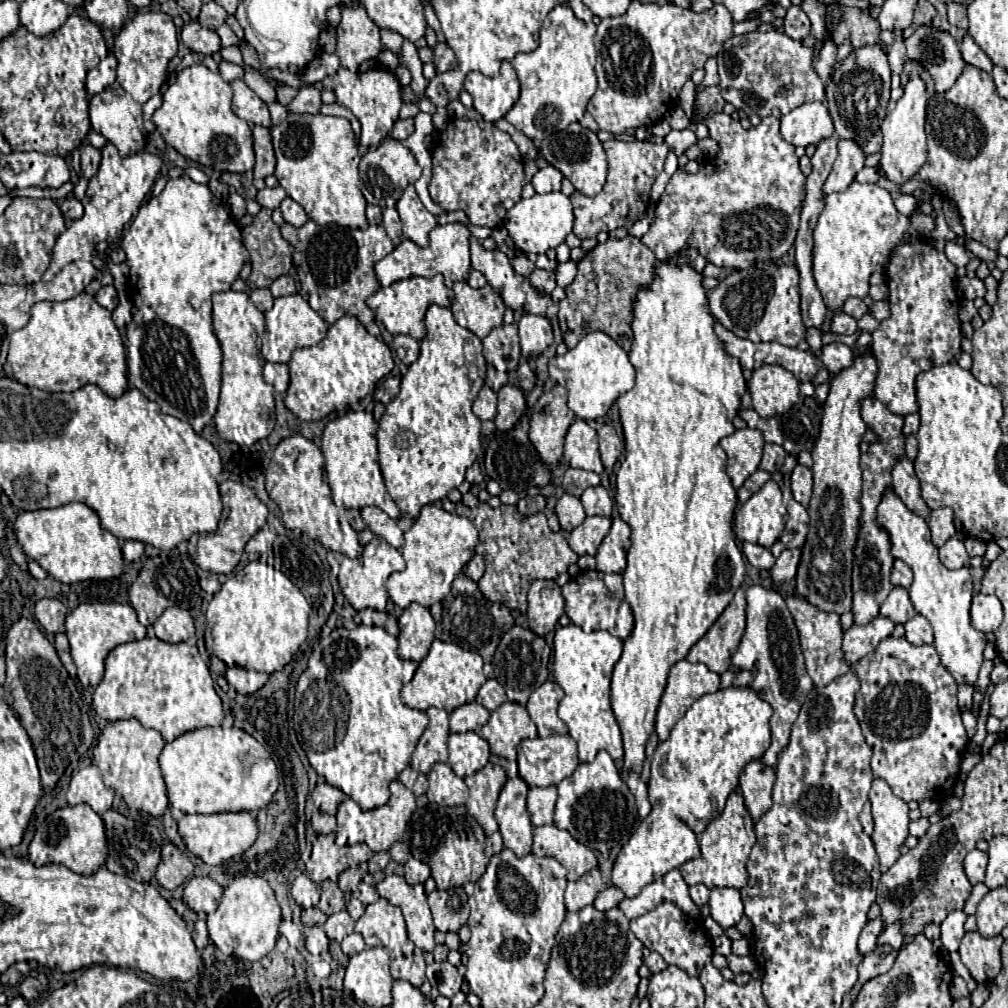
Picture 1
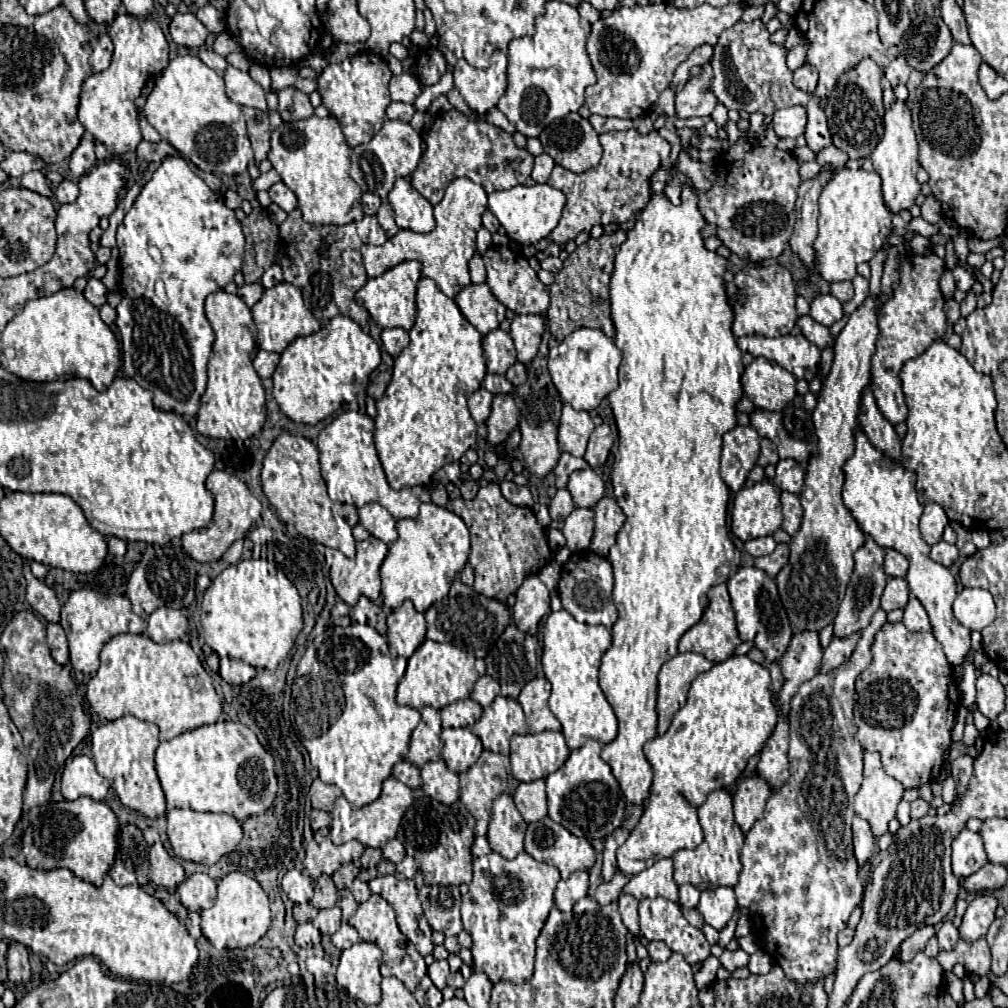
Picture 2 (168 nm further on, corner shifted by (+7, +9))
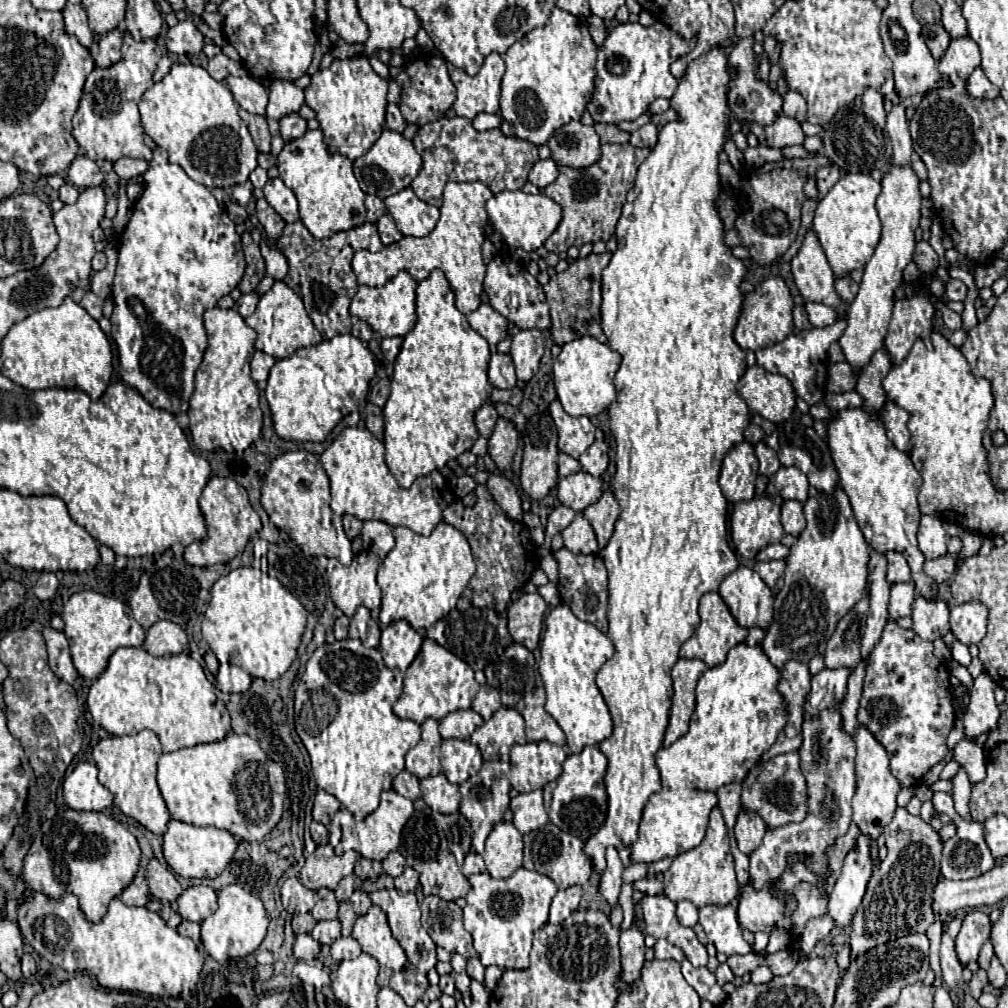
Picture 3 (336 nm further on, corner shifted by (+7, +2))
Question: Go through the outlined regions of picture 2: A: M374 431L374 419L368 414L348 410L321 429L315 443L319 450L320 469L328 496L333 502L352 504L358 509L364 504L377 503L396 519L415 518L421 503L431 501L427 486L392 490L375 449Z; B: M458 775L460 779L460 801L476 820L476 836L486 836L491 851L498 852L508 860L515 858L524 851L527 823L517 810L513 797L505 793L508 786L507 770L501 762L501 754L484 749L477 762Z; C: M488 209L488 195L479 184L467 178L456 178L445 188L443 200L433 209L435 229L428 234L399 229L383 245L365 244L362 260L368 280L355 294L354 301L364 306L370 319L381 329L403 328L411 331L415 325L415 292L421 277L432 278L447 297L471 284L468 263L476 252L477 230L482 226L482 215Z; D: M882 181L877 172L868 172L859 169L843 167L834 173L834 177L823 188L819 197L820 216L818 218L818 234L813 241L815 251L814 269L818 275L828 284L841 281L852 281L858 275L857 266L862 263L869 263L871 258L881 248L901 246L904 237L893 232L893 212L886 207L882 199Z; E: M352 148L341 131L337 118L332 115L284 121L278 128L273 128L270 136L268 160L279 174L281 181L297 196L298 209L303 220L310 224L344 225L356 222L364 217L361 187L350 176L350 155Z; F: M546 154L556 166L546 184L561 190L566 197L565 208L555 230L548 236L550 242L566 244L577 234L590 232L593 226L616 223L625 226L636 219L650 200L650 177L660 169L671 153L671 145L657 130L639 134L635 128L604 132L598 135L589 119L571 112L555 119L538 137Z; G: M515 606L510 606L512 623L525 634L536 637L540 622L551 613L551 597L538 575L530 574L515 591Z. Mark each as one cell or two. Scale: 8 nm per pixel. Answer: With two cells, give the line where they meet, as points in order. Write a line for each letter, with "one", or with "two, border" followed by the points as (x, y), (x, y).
A: one
B: two, border (504, 792), (491, 803), (486, 835)
C: two, border (422, 276), (421, 265), (416, 260), (405, 260), (390, 267), (381, 275), (368, 277)
D: one
E: one
F: two, border (599, 135), (598, 141), (602, 152), (595, 167), (576, 174), (565, 167), (556, 165)
G: one

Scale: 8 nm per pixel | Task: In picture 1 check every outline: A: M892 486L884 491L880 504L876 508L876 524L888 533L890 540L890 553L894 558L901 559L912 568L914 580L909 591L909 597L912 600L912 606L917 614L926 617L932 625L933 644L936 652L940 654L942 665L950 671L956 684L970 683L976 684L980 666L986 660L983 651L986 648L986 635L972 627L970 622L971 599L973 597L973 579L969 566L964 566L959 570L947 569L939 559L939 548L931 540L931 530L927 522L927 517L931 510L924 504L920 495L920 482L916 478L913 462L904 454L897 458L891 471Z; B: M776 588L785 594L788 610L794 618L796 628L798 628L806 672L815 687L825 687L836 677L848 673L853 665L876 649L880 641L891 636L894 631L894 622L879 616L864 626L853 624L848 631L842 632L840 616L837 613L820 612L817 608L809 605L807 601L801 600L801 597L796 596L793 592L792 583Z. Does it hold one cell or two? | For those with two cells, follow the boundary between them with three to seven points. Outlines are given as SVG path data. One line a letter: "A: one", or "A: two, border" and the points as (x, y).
A: two, border (891, 488), (905, 504), (926, 518)
B: two, border (844, 632), (841, 650), (843, 659), (851, 666)

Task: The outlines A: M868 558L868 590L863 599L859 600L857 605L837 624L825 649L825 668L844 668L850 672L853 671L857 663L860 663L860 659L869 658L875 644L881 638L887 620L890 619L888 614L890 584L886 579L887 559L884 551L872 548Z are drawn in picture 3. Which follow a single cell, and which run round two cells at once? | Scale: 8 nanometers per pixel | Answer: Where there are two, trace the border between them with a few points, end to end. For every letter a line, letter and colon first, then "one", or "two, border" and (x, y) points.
A: two, border (865, 594), (868, 599), (868, 610), (860, 641), (860, 654), (862, 657)

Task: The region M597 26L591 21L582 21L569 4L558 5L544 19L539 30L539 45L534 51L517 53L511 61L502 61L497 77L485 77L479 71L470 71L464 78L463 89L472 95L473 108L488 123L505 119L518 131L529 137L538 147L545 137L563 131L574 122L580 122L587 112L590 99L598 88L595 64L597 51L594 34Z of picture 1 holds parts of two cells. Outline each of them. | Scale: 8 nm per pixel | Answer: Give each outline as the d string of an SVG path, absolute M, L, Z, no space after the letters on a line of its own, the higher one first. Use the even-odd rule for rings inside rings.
M569 4L558 5L544 19L539 30L539 45L534 51L517 53L511 60L516 70L520 96L503 119L529 137L538 147L545 137L580 122L598 88L594 34L597 26L582 21Z
M502 61L497 77L470 71L464 78L463 89L472 95L473 108L488 123L503 119L520 96L518 76L511 61Z

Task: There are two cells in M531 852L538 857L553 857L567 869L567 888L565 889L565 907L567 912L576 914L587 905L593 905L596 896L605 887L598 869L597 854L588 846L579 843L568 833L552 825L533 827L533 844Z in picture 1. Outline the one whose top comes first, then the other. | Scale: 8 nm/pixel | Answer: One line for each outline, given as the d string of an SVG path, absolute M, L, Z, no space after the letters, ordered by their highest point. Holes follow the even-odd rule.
M541 825L533 827L533 844L531 852L538 857L553 857L567 869L567 882L578 881L590 870L598 868L597 854L588 846L579 843L568 833L552 825Z
M598 868L590 870L578 881L567 882L565 889L565 907L567 912L576 914L587 905L593 905L596 896L599 895L605 885Z

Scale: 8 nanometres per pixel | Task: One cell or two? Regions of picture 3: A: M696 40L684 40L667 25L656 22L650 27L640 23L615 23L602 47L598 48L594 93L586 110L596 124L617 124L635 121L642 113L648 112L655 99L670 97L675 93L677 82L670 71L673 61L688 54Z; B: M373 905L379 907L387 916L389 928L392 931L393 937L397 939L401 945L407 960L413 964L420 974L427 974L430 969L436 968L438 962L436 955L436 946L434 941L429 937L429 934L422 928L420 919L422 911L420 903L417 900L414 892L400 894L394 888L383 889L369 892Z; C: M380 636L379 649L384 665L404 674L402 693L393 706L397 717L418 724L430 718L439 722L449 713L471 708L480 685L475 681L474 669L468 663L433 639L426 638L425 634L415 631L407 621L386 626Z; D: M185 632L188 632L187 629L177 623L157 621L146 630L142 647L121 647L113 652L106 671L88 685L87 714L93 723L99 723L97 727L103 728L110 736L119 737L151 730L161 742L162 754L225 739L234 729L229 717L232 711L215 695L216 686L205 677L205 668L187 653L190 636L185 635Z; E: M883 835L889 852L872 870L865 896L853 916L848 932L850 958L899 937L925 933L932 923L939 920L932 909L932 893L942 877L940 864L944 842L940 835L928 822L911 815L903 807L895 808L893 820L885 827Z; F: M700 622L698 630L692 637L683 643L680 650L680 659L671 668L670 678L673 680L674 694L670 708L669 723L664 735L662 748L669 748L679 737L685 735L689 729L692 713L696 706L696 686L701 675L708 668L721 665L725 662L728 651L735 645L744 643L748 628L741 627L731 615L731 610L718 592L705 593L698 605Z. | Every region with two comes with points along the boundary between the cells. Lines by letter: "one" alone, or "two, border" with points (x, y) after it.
A: one
B: one
C: two, border (425, 637), (422, 640), (418, 653), (403, 672)
D: two, border (143, 646), (150, 654), (155, 656), (186, 652)
E: one
F: two, border (680, 658), (699, 658), (707, 668)

